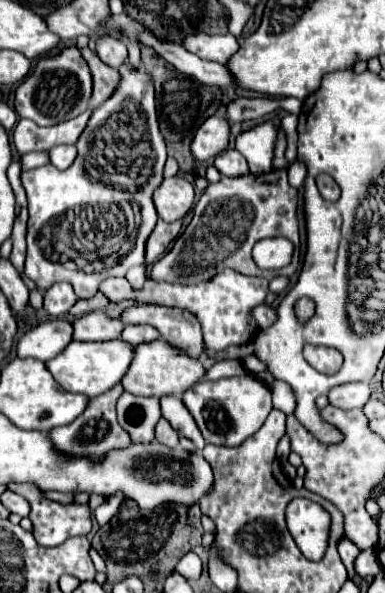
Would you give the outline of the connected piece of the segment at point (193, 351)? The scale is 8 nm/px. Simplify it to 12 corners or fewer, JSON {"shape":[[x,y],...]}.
{"shape":[[132,306],[130,324],[154,326],[172,348],[200,358],[206,352],[194,314],[168,306]]}

